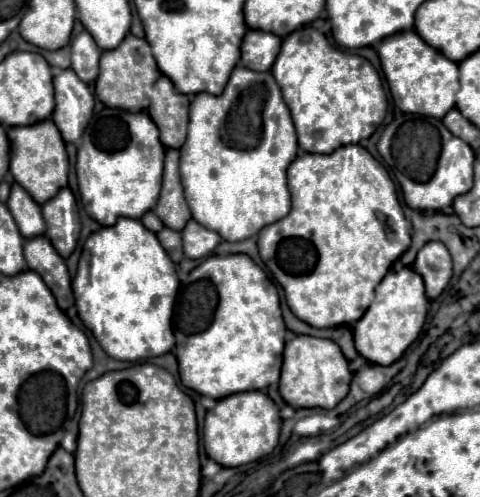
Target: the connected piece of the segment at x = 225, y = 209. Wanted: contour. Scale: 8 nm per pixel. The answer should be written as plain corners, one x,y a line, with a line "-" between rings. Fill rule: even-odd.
242,65
234,67
222,95
198,93
190,103
188,139
180,149
180,175
182,175
188,207
192,209
192,219
200,221
200,225
204,225
206,229
216,229
216,233
220,233
224,241
242,241
256,235
264,225
270,225
280,217
286,217
290,209
286,169
294,161
296,151
298,151
298,143
296,143
294,123
272,73
270,71
256,73
244,69
-
252,127
254,127
254,139
258,141
254,143
236,141
236,139
252,139
250,133

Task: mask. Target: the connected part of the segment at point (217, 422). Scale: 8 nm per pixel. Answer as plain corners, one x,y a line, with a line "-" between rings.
264,391
232,393
218,399
216,407
206,413
204,423
204,449
222,467
240,467
264,455
270,455
278,445
280,413
276,403

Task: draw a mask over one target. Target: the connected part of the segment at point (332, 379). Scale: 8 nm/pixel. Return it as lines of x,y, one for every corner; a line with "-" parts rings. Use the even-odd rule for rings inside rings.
296,335
284,347
284,365
280,375
280,395
294,409
320,407
334,409
350,389
352,373
340,347
330,339
318,339
310,335

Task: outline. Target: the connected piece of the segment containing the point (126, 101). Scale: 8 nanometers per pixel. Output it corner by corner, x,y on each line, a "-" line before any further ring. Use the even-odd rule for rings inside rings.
128,35
116,49
102,53
100,75
95,82
95,94
106,107
116,107
126,111
144,111
148,107
144,81
154,81
158,75
160,75
160,69
152,57
152,49
148,41

